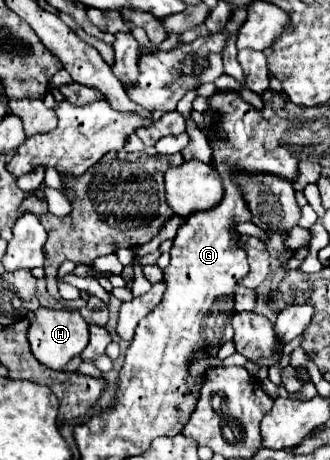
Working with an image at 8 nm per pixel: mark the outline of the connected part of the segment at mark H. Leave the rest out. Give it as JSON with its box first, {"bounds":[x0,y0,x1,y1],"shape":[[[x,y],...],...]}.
{"bounds":[29,307,89,371],"shape":[[[39,307],[35,311],[35,317],[33,317],[33,323],[29,327],[29,343],[31,343],[31,353],[35,355],[35,359],[39,363],[43,363],[45,367],[53,369],[53,371],[63,371],[65,365],[83,353],[83,349],[87,347],[89,343],[89,329],[87,329],[87,323],[85,319],[77,313],[77,311],[65,311],[65,309],[45,309],[45,307]]]}

